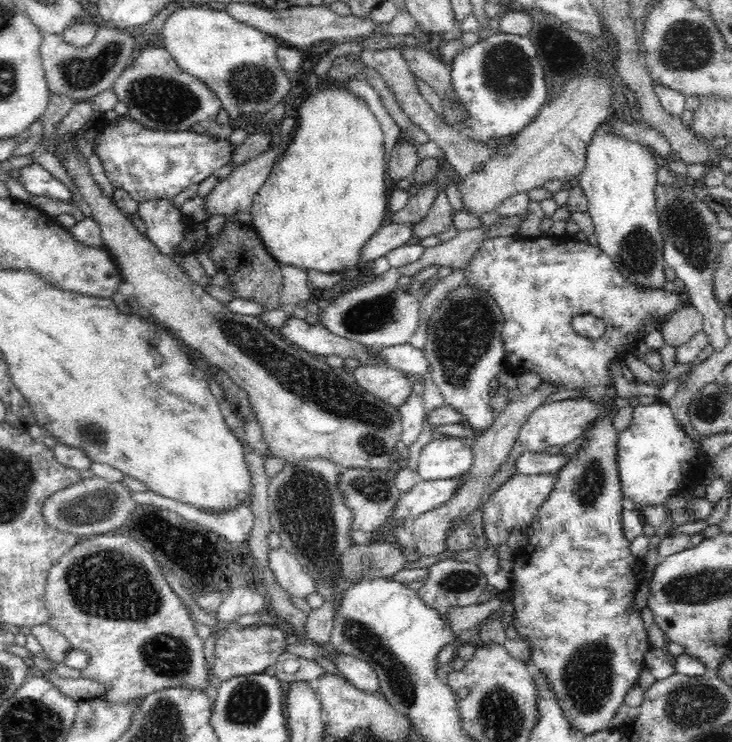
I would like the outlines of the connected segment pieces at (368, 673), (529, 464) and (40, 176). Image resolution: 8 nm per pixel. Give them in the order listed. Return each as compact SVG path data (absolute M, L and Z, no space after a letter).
M343 652L330 653L329 659L336 665L338 672L352 686L355 686L366 694L380 693L377 672L368 662L364 662Z
M524 451L520 454L520 458L514 462L514 471L516 475L529 475L529 476L541 476L541 475L556 475L557 472L566 466L570 462L569 458L563 456L563 454L554 454L549 456L545 452L534 453Z
M38 163L19 168L19 181L31 196L46 196L60 199L72 204L72 193L66 184L52 176L52 174Z

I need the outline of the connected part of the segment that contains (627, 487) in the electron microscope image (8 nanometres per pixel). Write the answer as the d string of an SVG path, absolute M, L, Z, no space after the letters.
M655 402L634 407L630 425L619 433L618 473L624 499L634 501L639 507L663 505L672 495L678 495L695 487L706 478L708 460L700 450L700 444L692 439L686 429L678 424L668 403Z

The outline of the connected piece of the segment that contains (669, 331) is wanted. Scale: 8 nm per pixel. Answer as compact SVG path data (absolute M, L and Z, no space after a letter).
M684 299L680 310L666 316L658 329L664 337L665 344L679 347L703 330L703 316L693 304Z

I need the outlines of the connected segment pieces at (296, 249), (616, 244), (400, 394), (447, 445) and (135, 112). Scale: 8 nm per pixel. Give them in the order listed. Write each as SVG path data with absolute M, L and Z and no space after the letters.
M326 88L326 90L316 90L316 92L308 94L306 100L298 106L295 118L297 121L296 127L287 139L285 150L282 151L276 164L272 165L271 173L265 178L265 183L254 197L250 210L252 215L251 226L253 230L256 230L258 236L260 236L264 247L268 249L272 258L280 263L280 266L296 266L304 269L304 271L313 268L314 270L318 270L318 272L327 273L340 272L340 270L350 270L356 266L358 267L358 264L362 261L359 260L361 257L359 256L359 252L363 249L366 242L382 228L381 226L387 222L390 215L388 188L384 185L387 164L384 161L386 148L384 147L382 128L376 117L374 117L374 113L368 107L368 104L358 98L356 94L352 94L349 90L344 90L344 88L342 90L340 88Z
M610 120L604 121L603 125L598 125L595 135L590 139L586 149L586 162L582 172L575 183L587 196L587 213L592 217L595 236L598 238L598 246L616 263L618 270L639 287L648 289L662 289L666 277L664 277L663 246L664 238L661 234L661 226L656 207L656 193L654 190L658 182L656 170L661 164L653 151L638 141L630 141L626 137L620 137L618 133L610 131L606 124Z
M361 365L350 372L360 388L392 406L399 407L413 390L411 376L386 366Z
M446 436L424 446L415 473L421 481L457 478L472 468L472 462L470 441Z
M145 45L132 64L111 87L118 102L128 106L128 114L144 128L152 130L189 130L194 124L207 124L220 112L220 99L196 77L184 72L172 55L161 46Z

